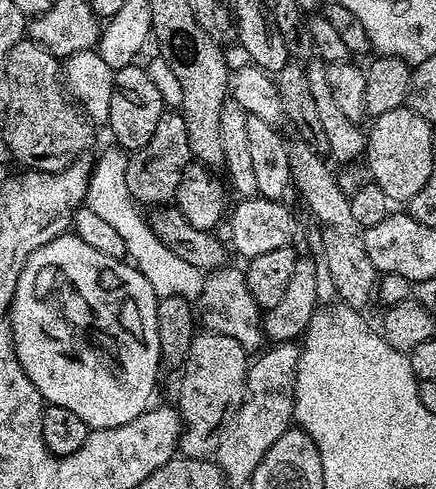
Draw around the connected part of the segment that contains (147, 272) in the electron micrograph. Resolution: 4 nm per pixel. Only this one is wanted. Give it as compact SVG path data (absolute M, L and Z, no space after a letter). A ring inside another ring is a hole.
M112 145L109 151L101 153L96 167L94 163L90 171L86 206L98 213L98 217L103 217L112 228L118 229L122 241L126 241L127 258L142 273L142 277L150 281L150 289L154 289L157 297L165 299L178 295L183 299L195 301L204 284L205 272L182 261L182 257L177 257L175 253L170 253L170 249L166 249L166 245L162 245L159 237L152 232L151 222L145 216L144 219L140 216L141 208L133 199L130 189L126 189L127 164L128 155L119 146Z

